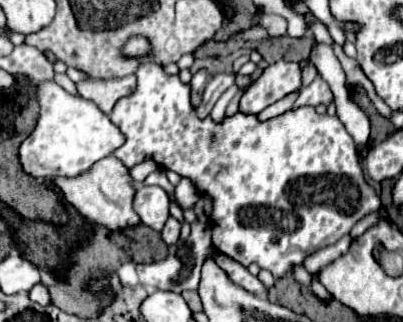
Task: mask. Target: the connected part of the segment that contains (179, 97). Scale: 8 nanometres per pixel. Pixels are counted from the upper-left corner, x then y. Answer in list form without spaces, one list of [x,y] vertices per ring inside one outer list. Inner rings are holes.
[[[145,61],[145,63],[139,63],[137,71],[137,87],[135,91],[129,95],[129,97],[121,97],[113,111],[111,111],[111,121],[123,131],[125,135],[125,143],[113,151],[113,155],[127,167],[131,169],[133,165],[141,163],[143,159],[151,157],[161,169],[165,171],[175,171],[177,175],[181,177],[187,177],[195,189],[201,193],[201,195],[207,195],[211,197],[213,201],[213,209],[211,209],[211,215],[209,215],[209,227],[211,227],[211,241],[213,241],[213,247],[217,253],[223,253],[227,255],[229,259],[241,263],[243,267],[249,267],[251,263],[257,263],[261,269],[267,269],[273,273],[275,279],[281,279],[281,277],[287,277],[293,273],[293,267],[303,267],[303,261],[305,257],[309,257],[311,253],[327,247],[327,245],[333,245],[337,243],[343,235],[347,235],[351,231],[351,227],[365,215],[381,209],[381,199],[379,195],[375,193],[375,189],[365,181],[363,177],[363,169],[361,169],[361,163],[359,163],[359,157],[357,157],[357,147],[351,139],[351,135],[345,131],[343,123],[333,115],[319,115],[313,107],[305,105],[305,107],[297,107],[297,109],[289,109],[269,121],[259,121],[257,115],[241,115],[241,111],[237,111],[235,115],[231,117],[223,117],[221,123],[213,121],[209,115],[205,119],[199,119],[197,117],[197,111],[195,107],[191,105],[191,83],[183,83],[179,79],[179,75],[167,75],[165,69],[153,61]]]

